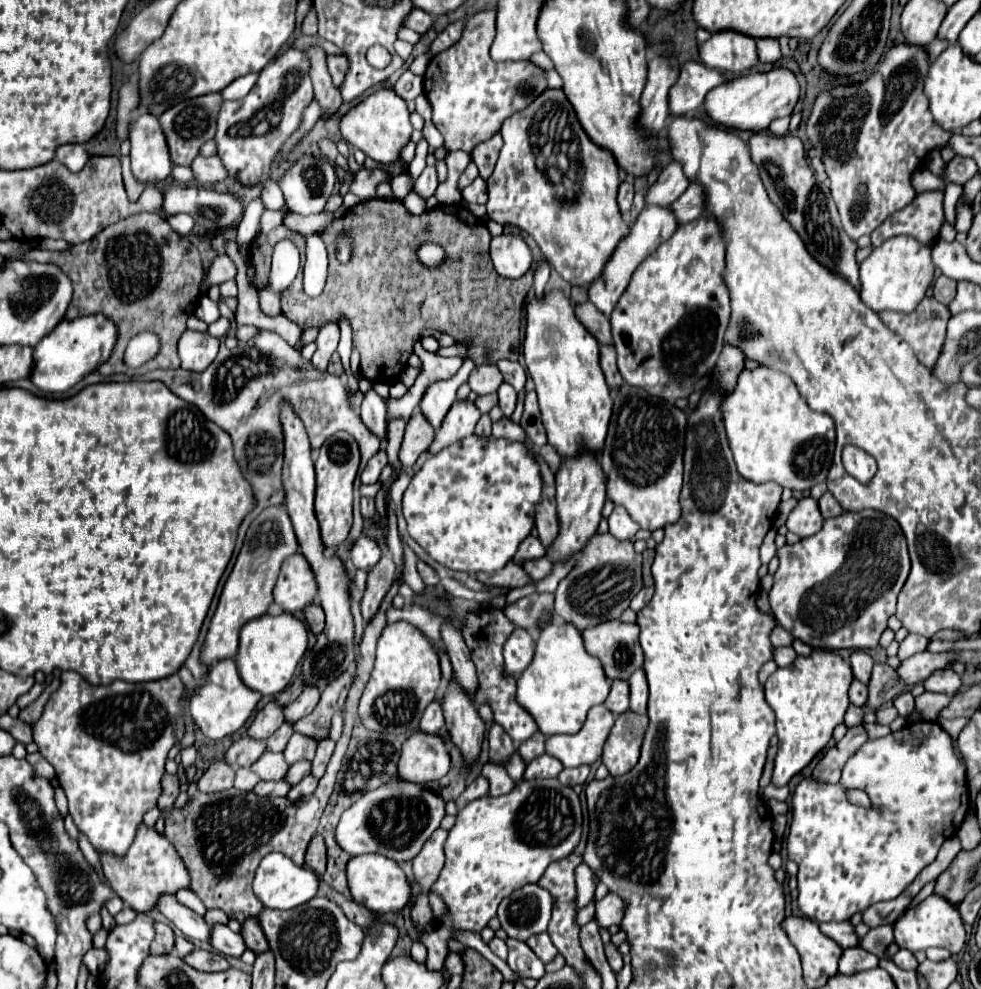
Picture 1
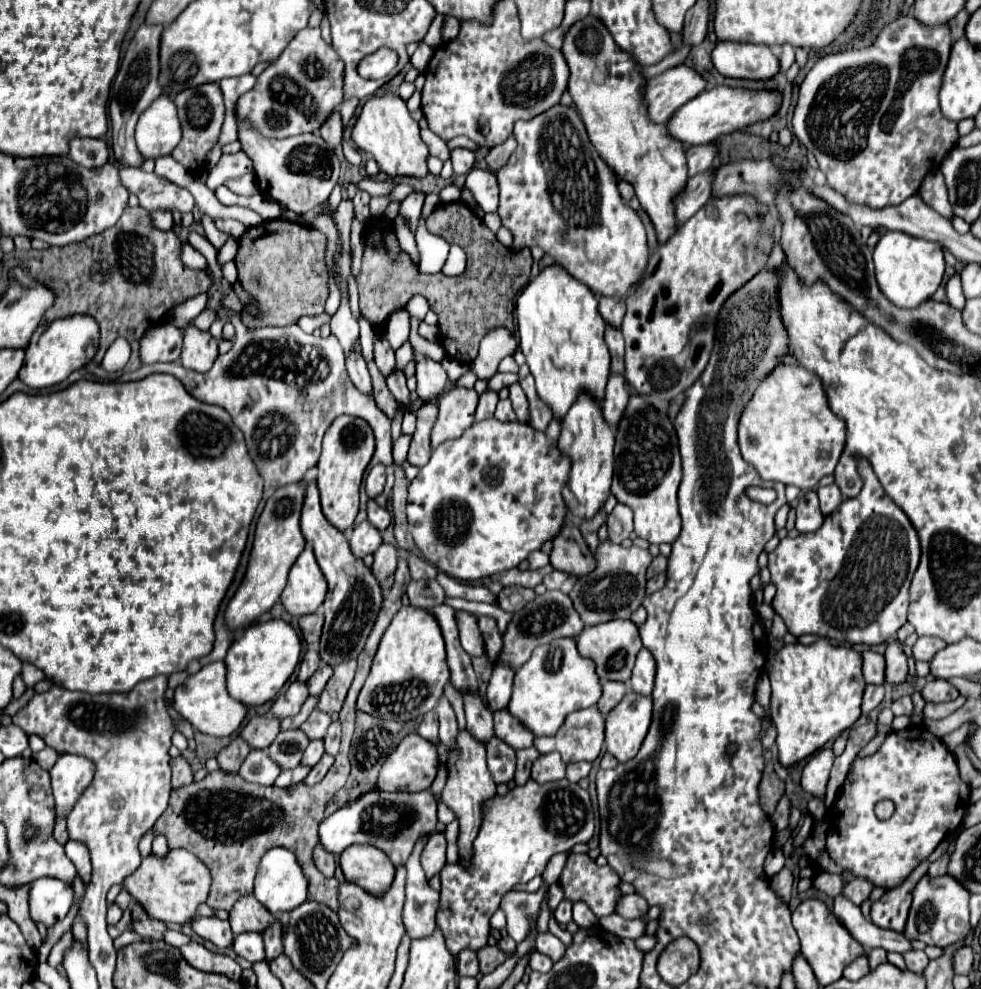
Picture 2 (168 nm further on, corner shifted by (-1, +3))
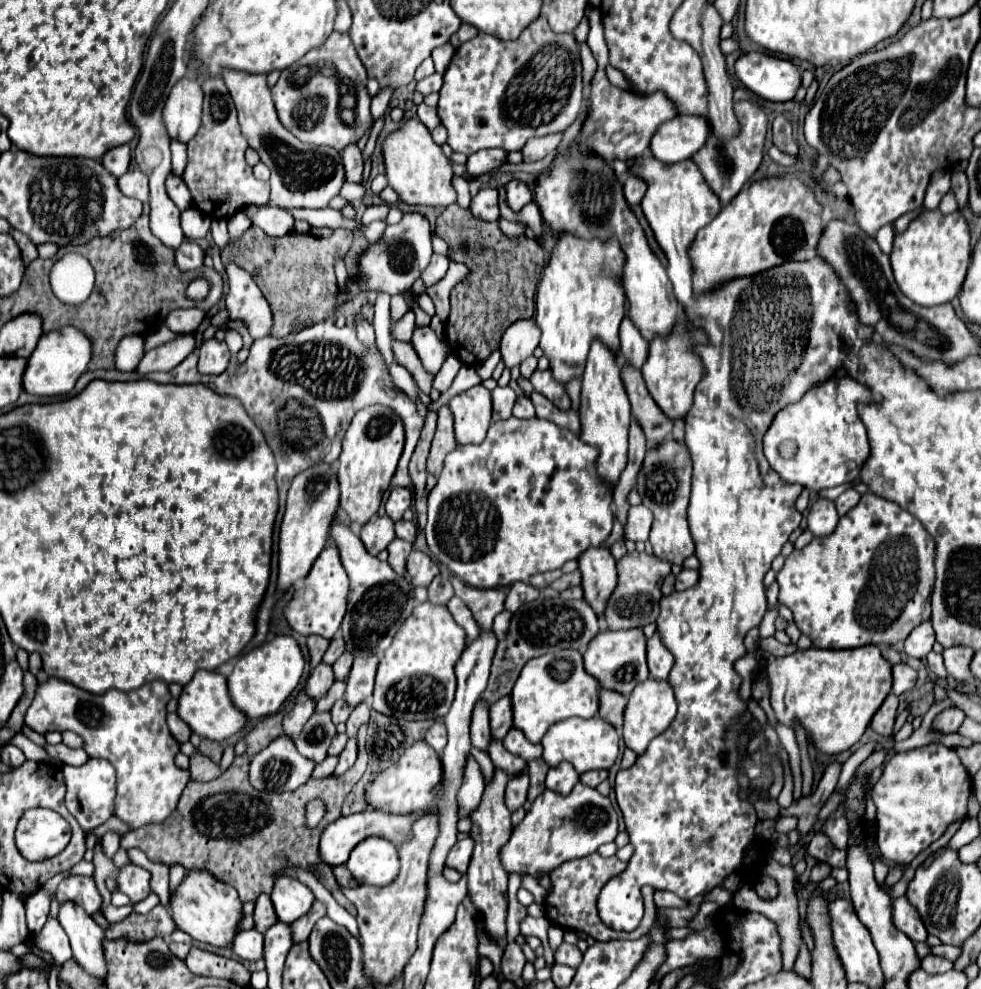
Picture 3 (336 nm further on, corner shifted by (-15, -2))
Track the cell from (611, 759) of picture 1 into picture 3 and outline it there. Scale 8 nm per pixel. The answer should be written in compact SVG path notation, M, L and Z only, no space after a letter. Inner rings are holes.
M646 679L628 697L628 705L624 711L624 743L626 743L626 747L632 749L636 755L642 755L646 751L648 743L656 735L660 735L662 731L666 731L670 727L674 717L676 717L676 699L674 699L674 693L672 693L672 687L668 685L668 681L656 683L656 679Z

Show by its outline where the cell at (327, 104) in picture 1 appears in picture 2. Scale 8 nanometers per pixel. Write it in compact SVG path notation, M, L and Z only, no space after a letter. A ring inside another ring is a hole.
M332 112L332 116L324 122L324 126L320 128L320 136L332 146L340 146L342 142L342 120L340 120L340 112Z

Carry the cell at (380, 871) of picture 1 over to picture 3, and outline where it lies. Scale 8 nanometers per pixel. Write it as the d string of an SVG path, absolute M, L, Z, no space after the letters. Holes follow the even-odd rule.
M368 837L354 847L346 865L360 885L384 887L398 875L398 851L386 839Z

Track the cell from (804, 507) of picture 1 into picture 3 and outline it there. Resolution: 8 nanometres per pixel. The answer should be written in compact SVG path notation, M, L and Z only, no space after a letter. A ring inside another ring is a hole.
M820 497L808 513L808 529L814 533L814 537L826 537L830 535L838 525L838 513L834 509L834 501Z

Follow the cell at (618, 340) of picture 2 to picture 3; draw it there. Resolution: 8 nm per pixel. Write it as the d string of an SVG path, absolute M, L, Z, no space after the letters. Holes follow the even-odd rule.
M630 363L622 365L622 383L632 405L632 415L644 427L648 447L654 447L660 439L666 439L672 433L672 419L656 405L644 385L642 373Z

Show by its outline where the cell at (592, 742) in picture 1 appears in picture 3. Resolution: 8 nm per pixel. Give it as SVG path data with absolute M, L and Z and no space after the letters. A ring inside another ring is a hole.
M570 717L548 729L548 733L542 739L544 747L542 759L550 763L550 767L556 767L560 761L570 761L578 773L590 769L610 769L618 757L618 741L620 737L616 729L602 717L592 717L592 719Z

